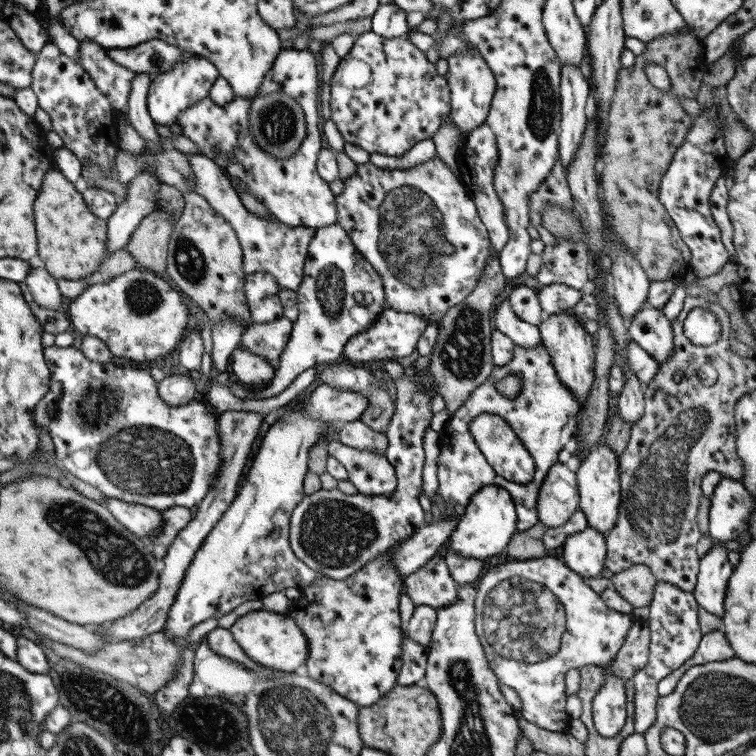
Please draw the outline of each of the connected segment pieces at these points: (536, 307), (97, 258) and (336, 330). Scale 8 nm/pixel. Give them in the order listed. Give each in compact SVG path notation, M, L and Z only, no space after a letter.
M532 283L514 287L509 295L509 301L514 314L524 322L539 326L546 319L546 314L540 309L540 303Z
M56 166L44 176L33 210L38 241L36 261L50 272L52 278L80 282L92 276L110 255L105 248L107 222L88 210L75 184L62 176Z
M338 222L317 228L310 241L302 283L295 290L299 308L293 329L279 358L270 386L260 389L262 398L278 396L305 369L336 361L348 339L373 326L387 302L382 278L354 246Z

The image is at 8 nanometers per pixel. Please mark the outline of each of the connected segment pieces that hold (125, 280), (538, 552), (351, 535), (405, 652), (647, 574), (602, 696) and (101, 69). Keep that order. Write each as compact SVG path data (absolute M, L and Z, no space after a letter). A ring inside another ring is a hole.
M136 268L108 283L90 285L68 308L71 326L84 336L94 336L108 345L113 356L142 364L168 356L191 326L191 314L180 293L148 270Z
M538 522L528 530L514 533L507 543L508 554L518 561L542 558L550 554L543 543L543 534L546 529L547 526Z
M388 360L385 363L385 371L395 382L397 399L392 421L385 435L389 440L389 447L385 457L395 468L397 487L389 495L368 496L360 493L346 495L338 489L320 489L314 494L305 495L300 504L291 514L289 522L289 545L297 557L316 572L321 572L326 577L333 579L345 579L347 576L360 570L367 562L370 562L378 553L390 549L400 539L408 539L416 534L417 530L426 527L424 519L426 513L420 505L420 495L423 494L423 466L425 450L423 436L426 427L429 426L434 413L431 406L433 393L425 391L420 383L414 382L411 377L404 375L404 366L399 360Z
M404 635L402 648L402 666L397 678L397 685L410 686L423 683L427 667L427 650L422 644L410 640Z
M634 565L610 578L612 588L633 607L649 606L657 583L652 571L646 565Z
M606 675L606 682L593 698L592 709L596 730L606 738L614 738L627 719L624 680Z
M91 40L81 42L81 66L92 77L100 92L109 100L111 110L123 110L129 101L130 89L135 72L116 64L108 55L107 49Z

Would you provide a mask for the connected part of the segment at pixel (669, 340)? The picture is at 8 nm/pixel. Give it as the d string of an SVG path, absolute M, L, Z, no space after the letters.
M646 304L628 322L629 338L662 364L674 352L671 322L662 311Z

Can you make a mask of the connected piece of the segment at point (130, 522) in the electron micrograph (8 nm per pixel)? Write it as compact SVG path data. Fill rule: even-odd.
M106 497L100 503L109 509L120 524L140 537L153 537L163 527L161 526L162 513L155 508L127 503L110 497Z

